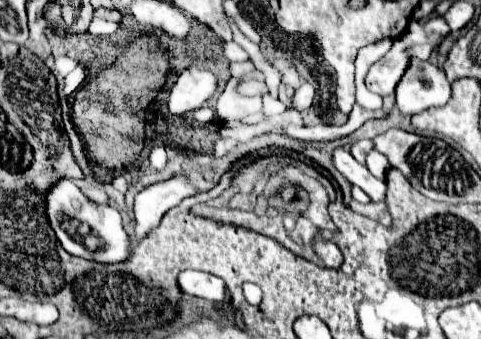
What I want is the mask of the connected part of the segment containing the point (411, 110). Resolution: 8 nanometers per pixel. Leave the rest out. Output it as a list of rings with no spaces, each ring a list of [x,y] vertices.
[[[412,62],[396,86],[396,106],[402,116],[414,116],[450,100],[446,74],[430,62]]]

